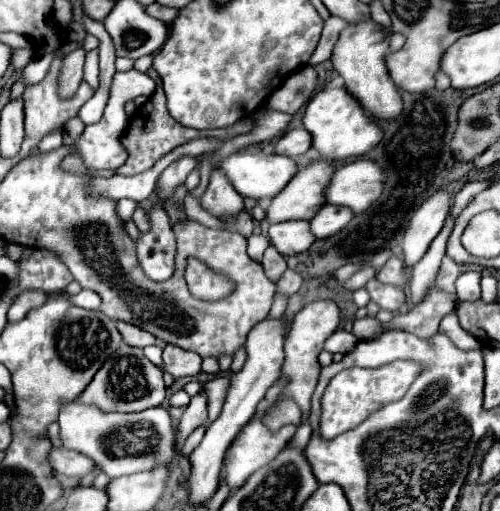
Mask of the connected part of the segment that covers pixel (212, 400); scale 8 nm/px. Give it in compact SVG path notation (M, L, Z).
M220 376L204 386L206 404L208 404L208 422L218 418L218 412L222 410L222 400L226 398L226 384L228 384L228 378Z

